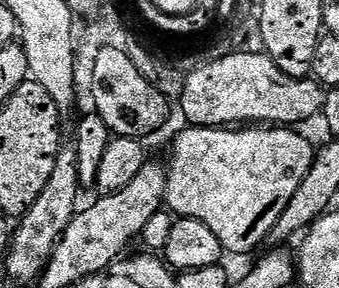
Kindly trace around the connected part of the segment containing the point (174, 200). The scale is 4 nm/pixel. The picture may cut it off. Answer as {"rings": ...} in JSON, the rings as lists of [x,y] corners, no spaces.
{"rings":[[[197,126],[186,129],[176,136],[175,147],[171,150],[171,166],[169,162],[166,167],[166,209],[170,210],[172,215],[180,218],[201,220],[201,224],[206,224],[213,231],[213,236],[217,236],[217,240],[221,240],[224,251],[228,255],[247,254],[250,250],[257,249],[259,245],[264,245],[267,242],[267,234],[273,228],[273,224],[277,224],[281,212],[285,212],[285,204],[289,204],[289,200],[293,200],[293,192],[297,192],[297,188],[301,188],[301,180],[305,180],[305,176],[315,159],[316,147],[314,145],[311,147],[310,140],[305,135],[298,134],[295,131],[298,129],[295,128],[212,128],[210,126]]]}

